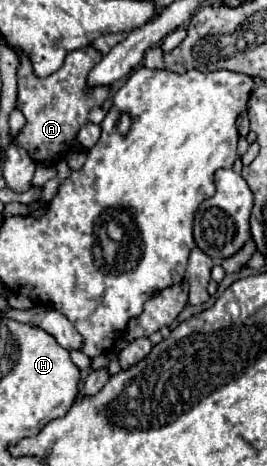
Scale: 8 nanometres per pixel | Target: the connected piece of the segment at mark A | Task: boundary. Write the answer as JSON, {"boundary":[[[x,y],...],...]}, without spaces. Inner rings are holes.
{"boundary":[[[90,45],[86,49],[76,49],[66,55],[64,65],[56,73],[52,73],[44,79],[34,75],[30,61],[26,57],[20,61],[18,105],[16,107],[26,117],[26,127],[16,137],[16,143],[22,145],[36,163],[54,165],[54,161],[62,153],[74,149],[76,133],[82,125],[88,123],[90,109],[100,107],[108,99],[108,95],[110,95],[108,87],[96,87],[96,89],[86,87],[86,75],[100,59],[102,59],[102,55]]]}

